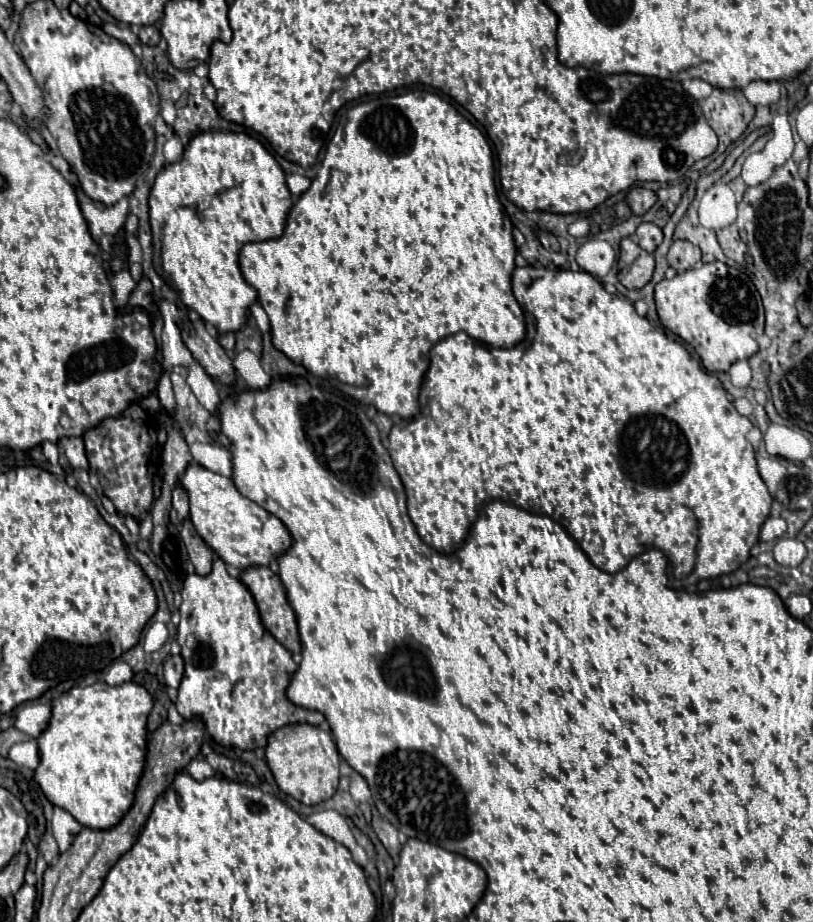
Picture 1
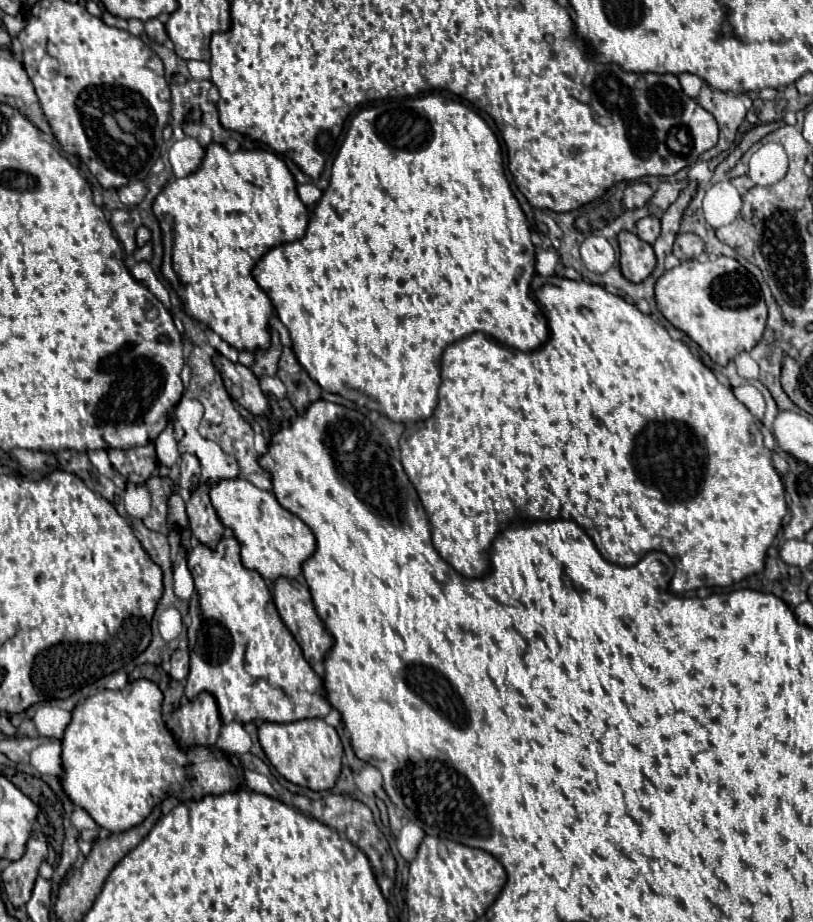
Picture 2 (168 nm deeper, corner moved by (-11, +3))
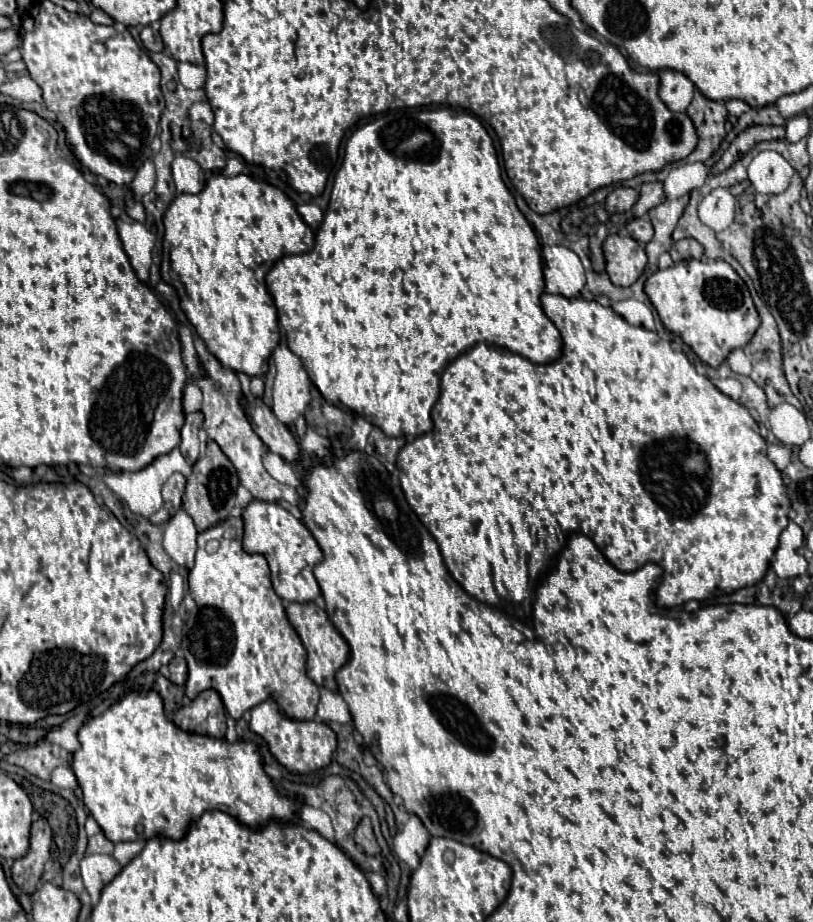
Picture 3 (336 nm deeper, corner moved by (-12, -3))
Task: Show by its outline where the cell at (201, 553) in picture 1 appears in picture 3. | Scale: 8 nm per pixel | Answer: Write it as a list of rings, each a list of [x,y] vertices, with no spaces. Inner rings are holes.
[[[215,441],[207,443],[205,455],[195,461],[191,467],[191,475],[187,477],[187,487],[183,495],[183,509],[193,519],[197,531],[205,531],[207,527],[219,523],[219,519],[227,519],[235,505],[235,487],[239,487],[239,477],[233,463],[223,455]]]

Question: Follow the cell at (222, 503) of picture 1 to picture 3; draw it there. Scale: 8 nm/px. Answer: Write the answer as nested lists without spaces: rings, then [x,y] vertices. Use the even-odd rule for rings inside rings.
[[[263,501],[249,503],[247,509],[243,511],[243,521],[245,521],[243,547],[249,553],[265,555],[271,567],[271,581],[275,593],[287,603],[315,601],[321,595],[321,589],[313,577],[313,567],[323,559],[323,551],[319,549],[311,531],[277,503]]]

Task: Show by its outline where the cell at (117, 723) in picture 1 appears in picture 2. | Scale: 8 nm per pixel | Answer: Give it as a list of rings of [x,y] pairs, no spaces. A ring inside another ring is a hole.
[[[138,679],[128,683],[124,689],[104,689],[88,699],[84,699],[72,711],[72,721],[62,737],[62,769],[64,777],[60,785],[70,801],[86,813],[106,831],[122,833],[138,823],[142,823],[150,811],[170,795],[180,795],[182,801],[200,799],[208,793],[220,795],[238,789],[238,771],[234,763],[226,757],[216,757],[212,749],[194,747],[188,751],[178,749],[172,733],[162,721],[162,691],[148,679]]]

